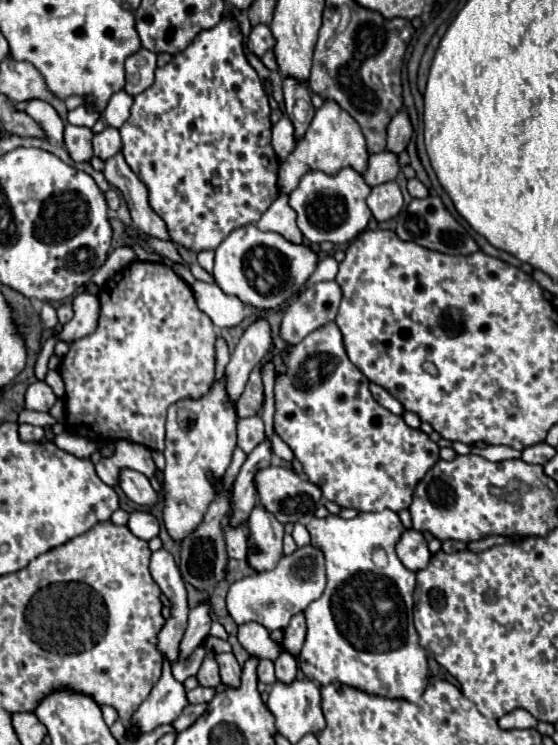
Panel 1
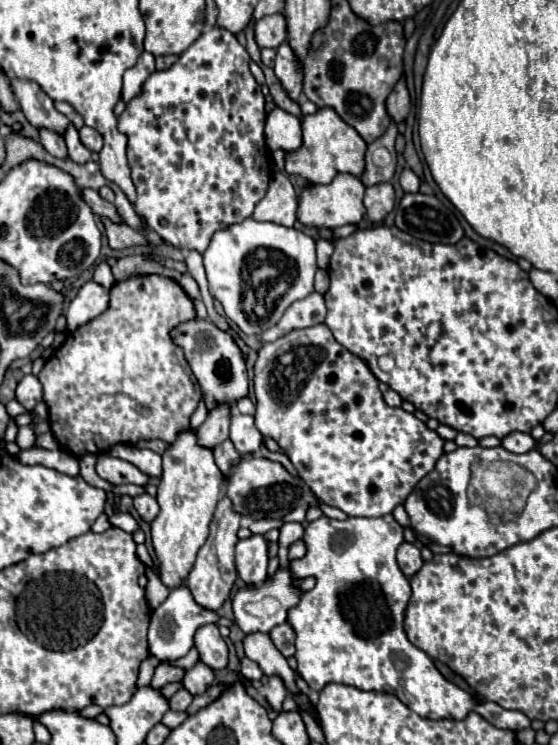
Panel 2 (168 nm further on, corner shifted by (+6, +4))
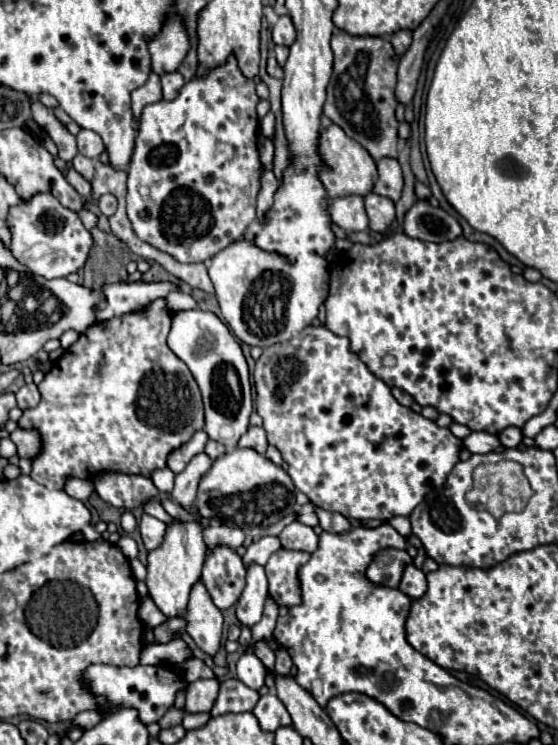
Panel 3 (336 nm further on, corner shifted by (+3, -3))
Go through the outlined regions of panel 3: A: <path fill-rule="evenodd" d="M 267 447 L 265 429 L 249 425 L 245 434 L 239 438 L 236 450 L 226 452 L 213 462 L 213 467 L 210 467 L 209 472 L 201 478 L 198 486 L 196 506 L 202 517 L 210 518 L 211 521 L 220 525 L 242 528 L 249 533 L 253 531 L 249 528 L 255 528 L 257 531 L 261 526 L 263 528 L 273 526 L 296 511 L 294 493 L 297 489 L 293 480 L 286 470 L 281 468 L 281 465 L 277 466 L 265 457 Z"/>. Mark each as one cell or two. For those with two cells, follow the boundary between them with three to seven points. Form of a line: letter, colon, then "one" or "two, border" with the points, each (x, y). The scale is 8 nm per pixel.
A: two, border (237, 447), (249, 447), (264, 455)

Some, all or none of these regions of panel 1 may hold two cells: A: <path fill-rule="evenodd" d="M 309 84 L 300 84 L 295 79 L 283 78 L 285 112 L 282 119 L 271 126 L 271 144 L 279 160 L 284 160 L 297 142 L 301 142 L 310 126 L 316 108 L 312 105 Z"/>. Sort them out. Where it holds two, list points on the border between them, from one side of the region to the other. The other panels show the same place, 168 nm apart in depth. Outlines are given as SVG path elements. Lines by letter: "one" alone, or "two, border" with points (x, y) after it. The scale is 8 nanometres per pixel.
A: two, border (284, 112), (292, 125), (292, 137), (296, 142)

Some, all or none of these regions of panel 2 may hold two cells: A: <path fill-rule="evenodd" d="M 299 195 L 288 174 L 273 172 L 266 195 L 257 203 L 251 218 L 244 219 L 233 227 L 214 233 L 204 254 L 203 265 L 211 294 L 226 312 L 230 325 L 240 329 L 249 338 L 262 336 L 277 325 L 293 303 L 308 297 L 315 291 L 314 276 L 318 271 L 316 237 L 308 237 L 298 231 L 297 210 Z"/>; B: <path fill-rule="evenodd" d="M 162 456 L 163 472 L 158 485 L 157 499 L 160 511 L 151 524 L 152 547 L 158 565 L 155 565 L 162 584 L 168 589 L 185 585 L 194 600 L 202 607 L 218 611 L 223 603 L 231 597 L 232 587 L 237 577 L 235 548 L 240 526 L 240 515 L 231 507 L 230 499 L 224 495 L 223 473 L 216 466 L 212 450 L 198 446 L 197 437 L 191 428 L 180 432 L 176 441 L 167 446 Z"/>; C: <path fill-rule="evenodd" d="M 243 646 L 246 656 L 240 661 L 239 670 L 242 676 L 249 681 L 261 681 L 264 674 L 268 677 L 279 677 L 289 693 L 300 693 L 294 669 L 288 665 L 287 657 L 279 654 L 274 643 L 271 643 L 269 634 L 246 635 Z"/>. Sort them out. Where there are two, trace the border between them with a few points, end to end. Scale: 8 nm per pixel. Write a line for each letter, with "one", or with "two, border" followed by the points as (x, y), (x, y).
A: two, border (250, 218), (260, 221), (271, 221), (283, 226), (297, 226)
B: two, border (223, 494), (215, 505), (207, 537), (197, 550), (196, 558), (187, 575), (185, 584)
C: two, border (244, 656), (253, 660), (264, 673)

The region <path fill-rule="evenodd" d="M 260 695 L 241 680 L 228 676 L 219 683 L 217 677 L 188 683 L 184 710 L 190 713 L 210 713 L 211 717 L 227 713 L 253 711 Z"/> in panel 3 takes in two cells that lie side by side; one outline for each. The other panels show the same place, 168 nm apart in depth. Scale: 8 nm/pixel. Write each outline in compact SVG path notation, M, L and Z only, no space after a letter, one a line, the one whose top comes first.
M228 676L220 682L219 695L211 707L210 716L253 711L259 698L258 690L252 690L252 688L245 686L238 677Z
M217 677L188 683L184 710L190 713L210 713L219 690L220 683Z

